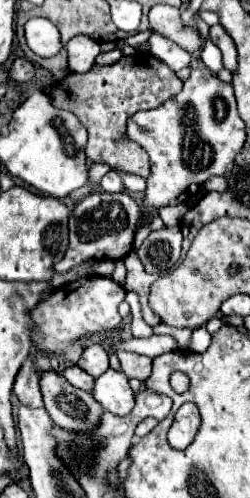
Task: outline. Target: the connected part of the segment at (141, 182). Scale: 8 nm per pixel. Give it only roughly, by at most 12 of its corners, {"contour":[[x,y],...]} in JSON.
{"contour":[[115,171],[129,192],[144,192],[146,180],[138,175]]}

